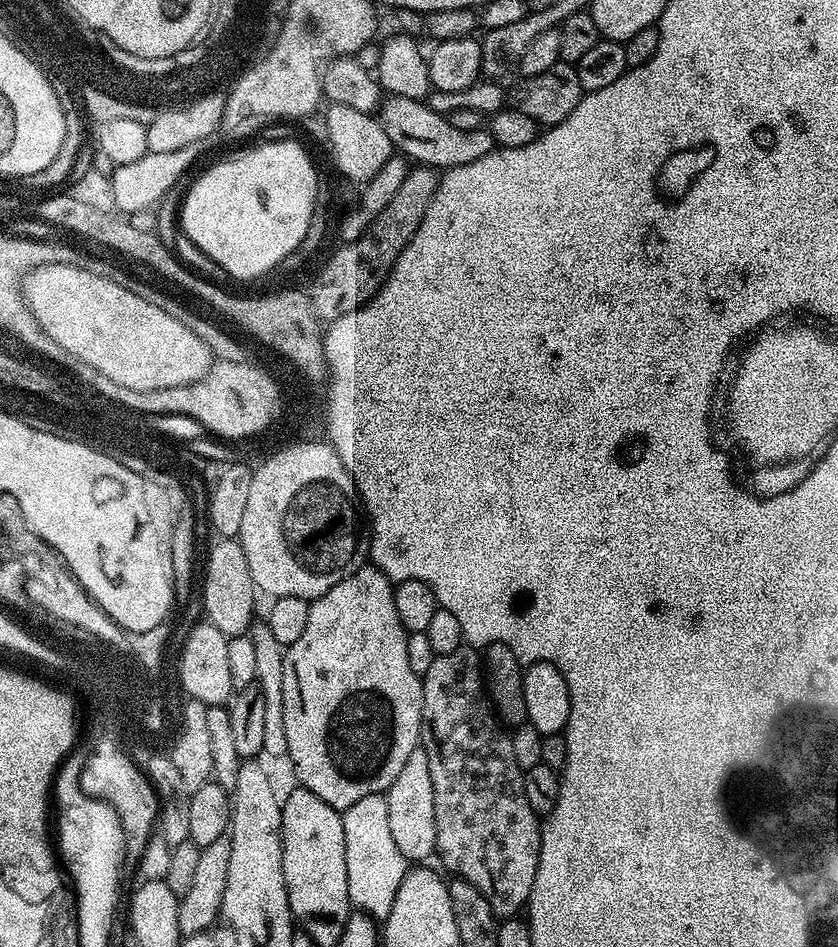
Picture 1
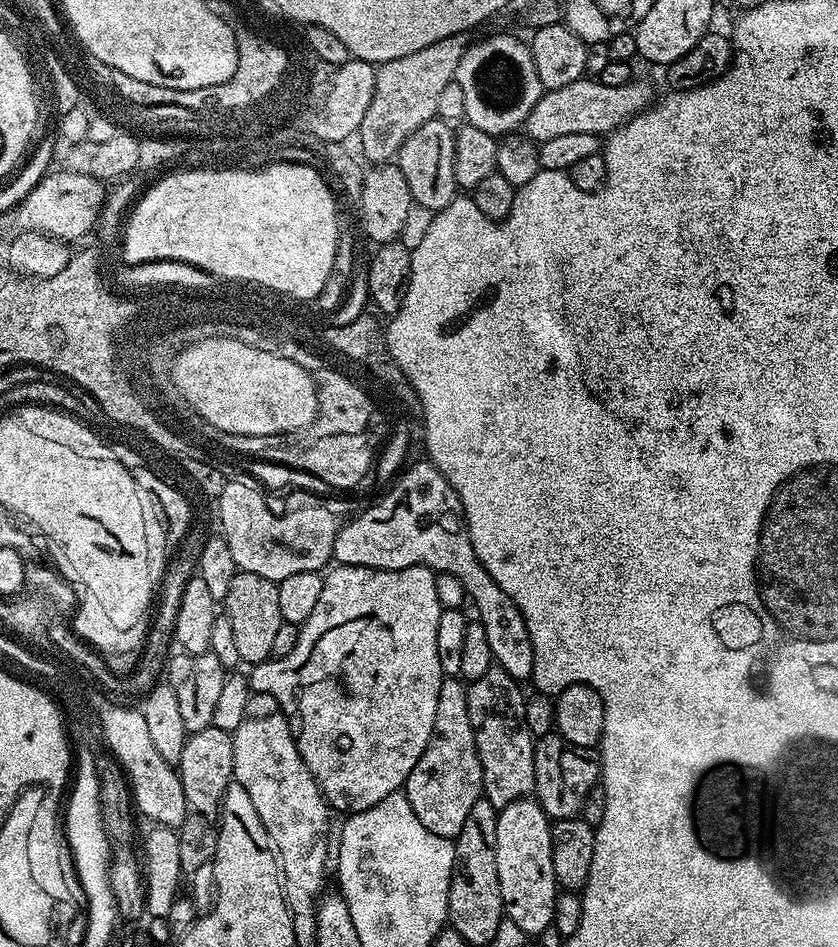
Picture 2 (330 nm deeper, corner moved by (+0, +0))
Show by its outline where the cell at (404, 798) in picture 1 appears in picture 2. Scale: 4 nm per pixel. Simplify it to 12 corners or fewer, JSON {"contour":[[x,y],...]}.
{"contour":[[463,679],[442,682],[402,791],[447,840],[482,799]]}

